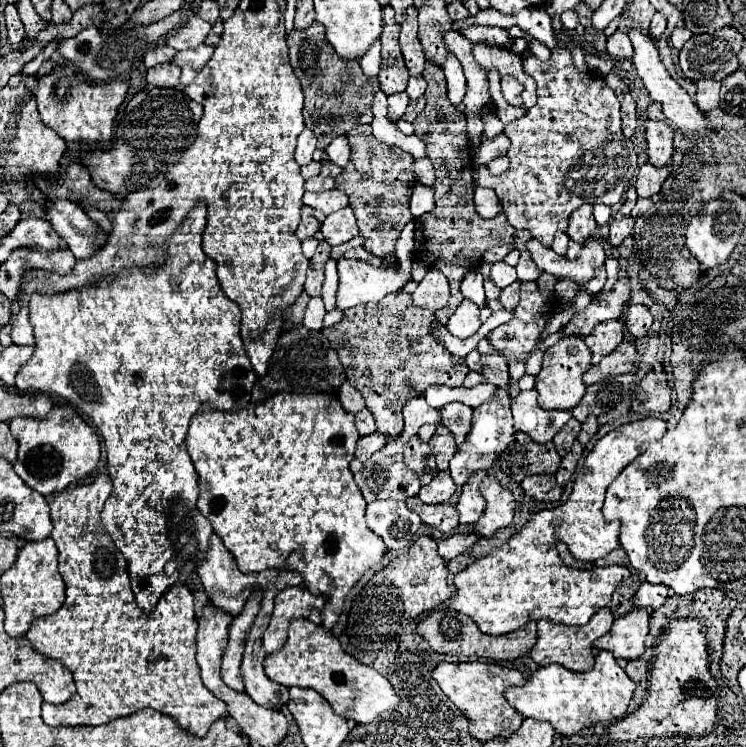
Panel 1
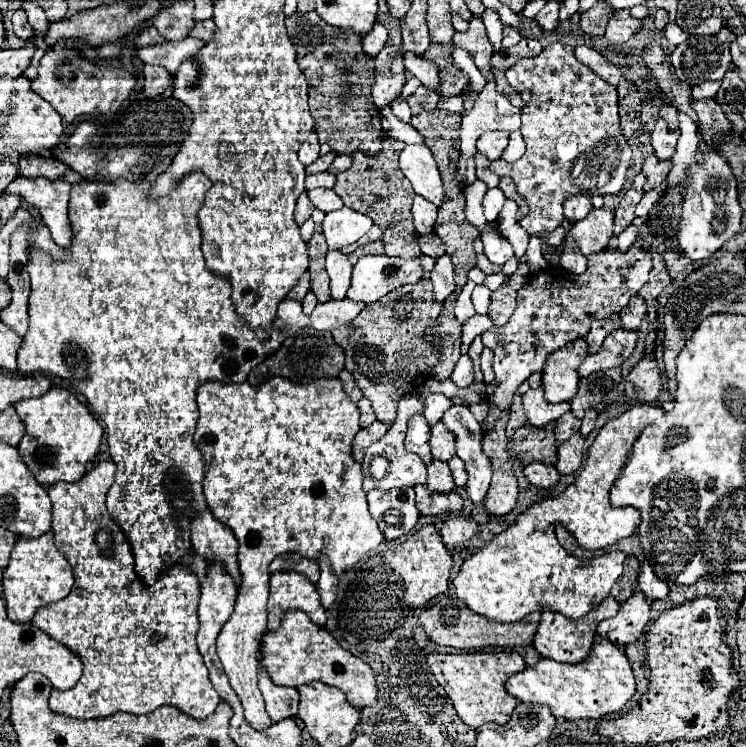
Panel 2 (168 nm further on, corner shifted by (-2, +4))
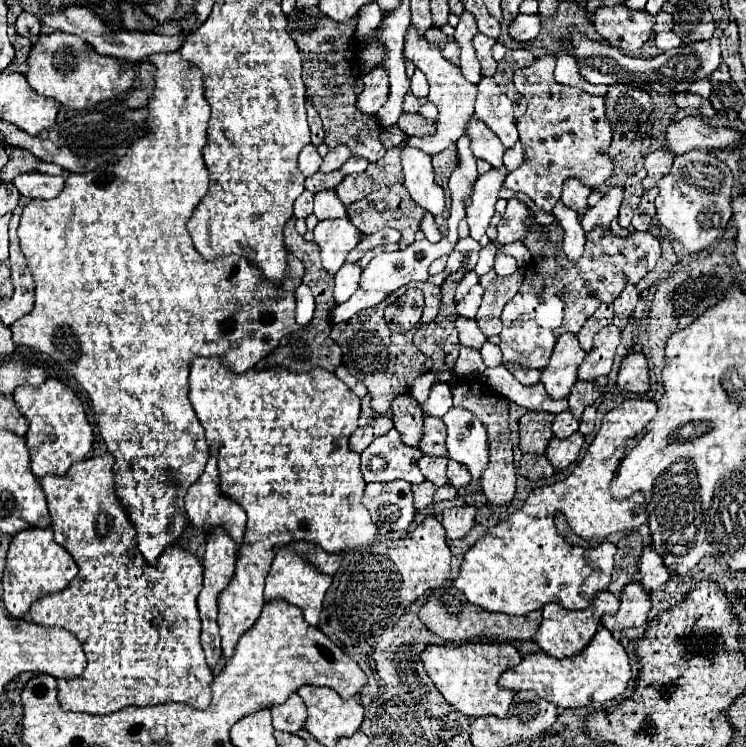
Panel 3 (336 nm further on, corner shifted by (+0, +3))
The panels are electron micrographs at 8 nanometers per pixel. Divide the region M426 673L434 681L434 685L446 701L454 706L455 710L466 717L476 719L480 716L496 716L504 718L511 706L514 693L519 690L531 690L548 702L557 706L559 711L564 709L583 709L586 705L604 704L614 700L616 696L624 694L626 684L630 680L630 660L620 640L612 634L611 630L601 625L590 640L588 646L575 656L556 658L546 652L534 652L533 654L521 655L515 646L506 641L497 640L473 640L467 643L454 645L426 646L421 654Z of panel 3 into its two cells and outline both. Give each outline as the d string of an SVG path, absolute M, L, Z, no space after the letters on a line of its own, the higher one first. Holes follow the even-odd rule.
M601 625L590 640L588 646L575 656L556 658L546 652L534 652L521 655L520 663L509 667L500 675L499 687L515 693L519 690L531 690L548 702L564 709L583 709L586 705L604 704L624 694L626 684L630 680L630 660L620 640L611 630Z
M473 640L454 645L426 646L421 654L426 673L446 701L466 717L480 716L504 718L511 706L514 693L499 687L500 675L509 667L520 663L521 654L506 641Z

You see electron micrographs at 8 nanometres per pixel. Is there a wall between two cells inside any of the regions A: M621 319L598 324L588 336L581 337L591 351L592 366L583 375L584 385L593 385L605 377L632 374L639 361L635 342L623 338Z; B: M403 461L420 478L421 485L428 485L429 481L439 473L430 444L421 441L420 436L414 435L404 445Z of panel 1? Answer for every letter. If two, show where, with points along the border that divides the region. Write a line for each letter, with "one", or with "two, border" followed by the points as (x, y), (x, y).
A: two, border (623, 338), (610, 352), (593, 364)
B: one

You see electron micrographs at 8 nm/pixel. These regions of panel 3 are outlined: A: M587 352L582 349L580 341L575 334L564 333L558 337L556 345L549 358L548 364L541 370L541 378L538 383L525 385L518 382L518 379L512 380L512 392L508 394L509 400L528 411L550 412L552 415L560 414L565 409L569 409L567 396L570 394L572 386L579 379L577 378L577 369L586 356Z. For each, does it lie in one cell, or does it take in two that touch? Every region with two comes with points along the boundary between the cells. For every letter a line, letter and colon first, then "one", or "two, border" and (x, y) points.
A: two, border (540, 381), (545, 391), (553, 399), (566, 398)

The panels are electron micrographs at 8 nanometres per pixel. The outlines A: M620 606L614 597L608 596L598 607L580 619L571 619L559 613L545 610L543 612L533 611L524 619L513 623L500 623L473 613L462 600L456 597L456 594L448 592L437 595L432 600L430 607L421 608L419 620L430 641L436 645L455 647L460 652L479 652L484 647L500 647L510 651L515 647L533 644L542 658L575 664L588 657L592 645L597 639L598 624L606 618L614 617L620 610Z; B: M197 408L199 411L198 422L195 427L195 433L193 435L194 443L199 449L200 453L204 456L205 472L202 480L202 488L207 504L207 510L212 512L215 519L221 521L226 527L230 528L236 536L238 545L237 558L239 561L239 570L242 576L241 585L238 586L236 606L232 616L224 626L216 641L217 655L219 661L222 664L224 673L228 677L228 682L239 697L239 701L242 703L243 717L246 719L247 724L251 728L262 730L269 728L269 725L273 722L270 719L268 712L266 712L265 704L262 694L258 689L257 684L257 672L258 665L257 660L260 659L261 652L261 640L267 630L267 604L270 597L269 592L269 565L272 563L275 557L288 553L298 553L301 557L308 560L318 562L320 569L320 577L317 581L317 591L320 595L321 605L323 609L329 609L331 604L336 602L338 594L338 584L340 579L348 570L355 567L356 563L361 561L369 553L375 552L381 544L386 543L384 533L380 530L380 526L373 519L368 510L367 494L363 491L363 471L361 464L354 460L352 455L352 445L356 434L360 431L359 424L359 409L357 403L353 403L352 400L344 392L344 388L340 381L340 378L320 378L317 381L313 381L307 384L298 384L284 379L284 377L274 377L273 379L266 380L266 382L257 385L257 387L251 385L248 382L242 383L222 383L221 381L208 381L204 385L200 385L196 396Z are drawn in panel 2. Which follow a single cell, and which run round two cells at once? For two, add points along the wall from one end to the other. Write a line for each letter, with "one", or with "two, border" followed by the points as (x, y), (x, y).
A: two, border (541, 612), (533, 636), (533, 643)
B: one

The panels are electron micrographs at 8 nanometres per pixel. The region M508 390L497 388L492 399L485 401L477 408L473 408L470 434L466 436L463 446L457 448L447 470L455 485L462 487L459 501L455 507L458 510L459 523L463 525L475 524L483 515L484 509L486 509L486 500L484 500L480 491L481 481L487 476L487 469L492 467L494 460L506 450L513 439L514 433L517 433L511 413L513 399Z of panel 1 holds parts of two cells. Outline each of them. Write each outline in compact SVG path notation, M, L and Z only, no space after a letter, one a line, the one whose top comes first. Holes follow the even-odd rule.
M497 388L492 399L485 401L485 403L482 403L477 408L473 408L473 421L470 434L466 436L463 446L457 448L447 470L456 486L463 487L472 473L490 469L498 455L508 447L514 433L517 433L511 413L513 399L508 390Z
M486 471L474 472L462 487L459 501L455 506L459 514L459 523L475 524L483 515L484 509L486 509L486 500L482 497L480 484L485 476L487 476Z

